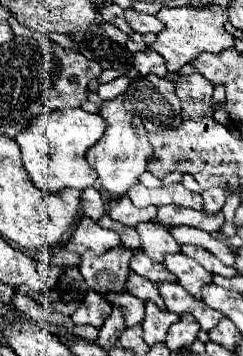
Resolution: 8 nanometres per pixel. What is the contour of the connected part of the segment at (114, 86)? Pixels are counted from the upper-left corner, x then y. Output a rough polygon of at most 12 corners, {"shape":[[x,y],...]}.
{"shape":[[126,75],[102,83],[98,95],[102,101],[124,93],[130,79]]}

